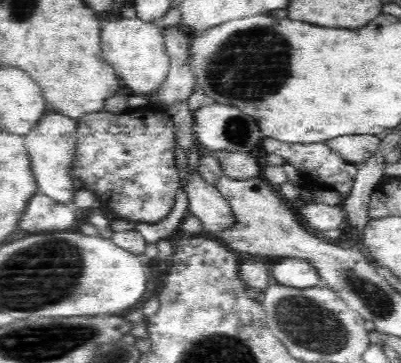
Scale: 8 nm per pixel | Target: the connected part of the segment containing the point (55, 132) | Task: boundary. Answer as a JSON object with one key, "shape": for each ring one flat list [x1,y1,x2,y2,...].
{"shape":[[51,111,41,119,40,125,24,136,31,170,37,179,40,191,65,204,73,203,77,195,76,185,74,185,78,152,77,129,77,120]]}

